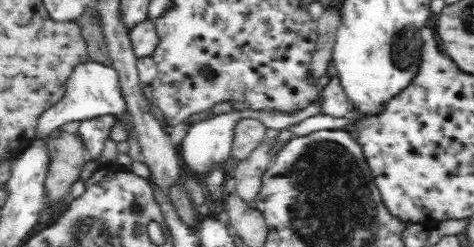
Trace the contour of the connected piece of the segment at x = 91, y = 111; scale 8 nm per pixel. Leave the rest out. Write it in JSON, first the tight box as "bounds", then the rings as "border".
{"bounds":[33,59,132,139],"border":[[[92,59],[82,60],[75,64],[71,69],[70,75],[65,83],[66,91],[59,103],[41,113],[37,121],[36,133],[33,139],[47,139],[47,137],[57,128],[65,123],[92,119],[104,114],[114,114],[120,123],[124,123],[128,135],[132,135],[132,128],[128,124],[129,113],[126,112],[127,106],[121,94],[119,75],[112,64],[94,61]]]}

